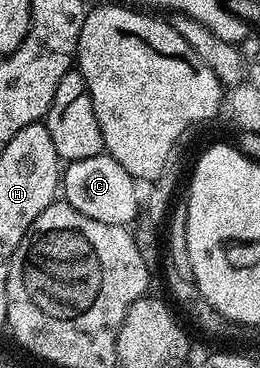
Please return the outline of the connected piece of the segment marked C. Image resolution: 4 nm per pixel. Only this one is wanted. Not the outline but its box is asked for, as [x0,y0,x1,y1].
[62,152,142,226]

